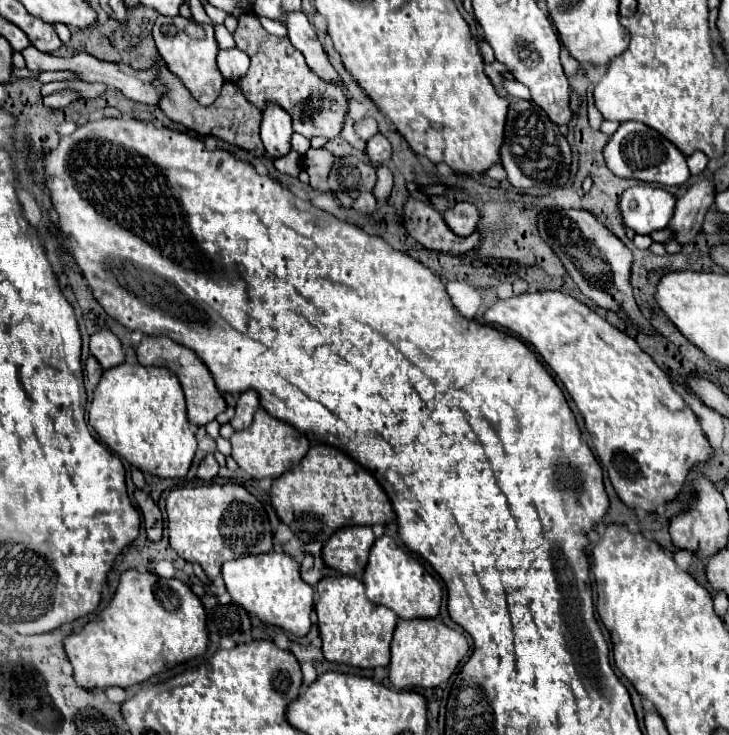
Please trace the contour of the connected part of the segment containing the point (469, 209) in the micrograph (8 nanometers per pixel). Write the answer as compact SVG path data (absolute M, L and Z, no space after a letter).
M457 203L455 207L447 209L443 215L445 223L449 225L449 229L459 235L459 237L467 237L477 229L477 223L481 219L477 205L473 203Z

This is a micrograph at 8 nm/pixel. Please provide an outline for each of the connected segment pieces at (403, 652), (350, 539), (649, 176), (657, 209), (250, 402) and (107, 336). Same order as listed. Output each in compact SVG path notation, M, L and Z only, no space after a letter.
M401 619L391 643L389 681L397 689L409 687L437 687L445 683L463 657L469 651L469 643L463 633L447 627L437 619Z
M369 525L337 529L323 547L323 561L345 575L361 575L373 543L375 535Z
M637 121L621 123L621 127L605 145L603 155L607 167L623 179L635 179L641 183L659 183L659 185L683 185L691 175L687 167L687 157L669 139L659 135L645 123Z
M635 185L635 187L629 187L621 195L623 223L625 223L625 227L631 227L635 233L651 235L653 231L665 229L669 225L669 221L673 217L673 211L675 211L675 203L677 203L677 197L671 195L669 191L661 189L661 187L653 187L653 185Z
M253 389L241 393L239 399L237 399L237 405L235 405L235 417L229 421L233 425L233 429L235 431L247 429L253 421L257 407L259 407L259 395Z
M95 331L91 335L89 347L91 347L91 353L95 355L95 359L99 361L99 365L103 369L115 367L115 365L125 361L123 347L121 347L119 339L111 331Z

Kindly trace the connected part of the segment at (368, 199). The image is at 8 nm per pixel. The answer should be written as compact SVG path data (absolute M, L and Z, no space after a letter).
M361 193L357 199L355 199L355 203L353 203L353 209L357 209L359 213L373 213L375 211L375 207L377 207L377 199L375 199L375 195L373 193Z

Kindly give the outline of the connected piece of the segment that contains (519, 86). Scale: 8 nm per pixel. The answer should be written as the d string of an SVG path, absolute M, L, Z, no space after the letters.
M507 81L507 83L505 83L505 89L507 89L509 95L513 95L513 97L531 101L531 93L529 93L529 89L527 89L523 83L519 83L519 81Z

